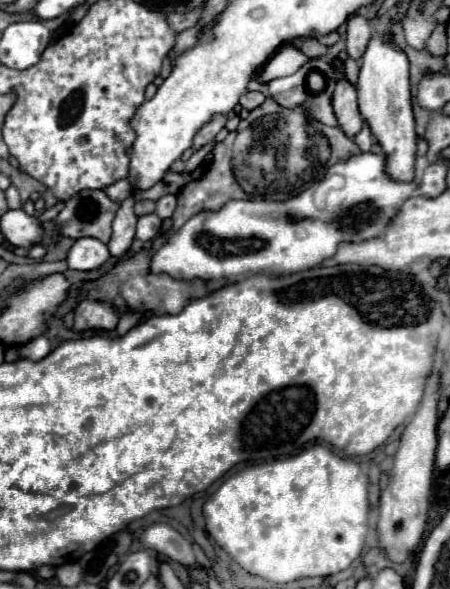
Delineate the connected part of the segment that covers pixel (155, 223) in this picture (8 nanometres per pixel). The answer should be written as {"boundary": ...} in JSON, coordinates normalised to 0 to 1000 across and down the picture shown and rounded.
{"boundary":[[[344,362],[309,368],[309,375],[304,375],[304,406],[340,409],[353,396],[358,396],[358,372]]]}

